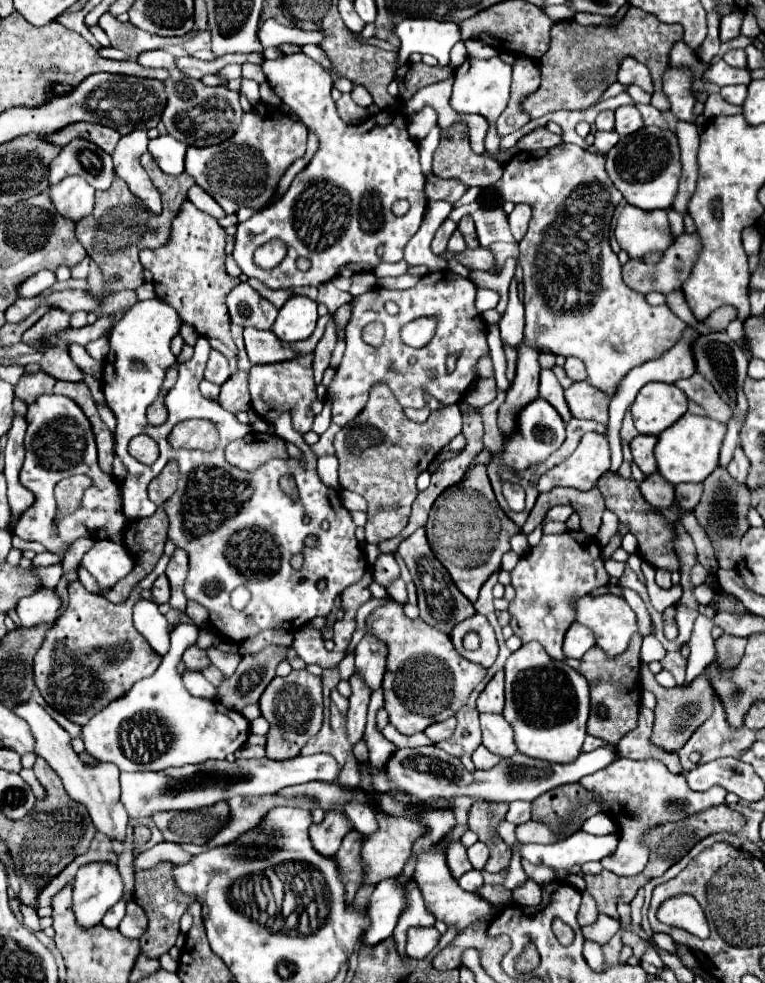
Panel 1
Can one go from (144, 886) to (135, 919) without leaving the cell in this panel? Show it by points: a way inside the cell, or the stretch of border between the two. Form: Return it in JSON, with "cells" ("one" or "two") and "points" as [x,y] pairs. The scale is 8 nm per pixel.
{"cells":"two","points":[[133,900],[145,910],[148,917],[147,930],[139,940]]}

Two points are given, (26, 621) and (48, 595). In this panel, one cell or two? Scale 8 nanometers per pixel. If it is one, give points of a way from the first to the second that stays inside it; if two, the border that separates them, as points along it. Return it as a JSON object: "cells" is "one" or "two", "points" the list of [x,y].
{"cells":"one","points":[[39,608]]}

